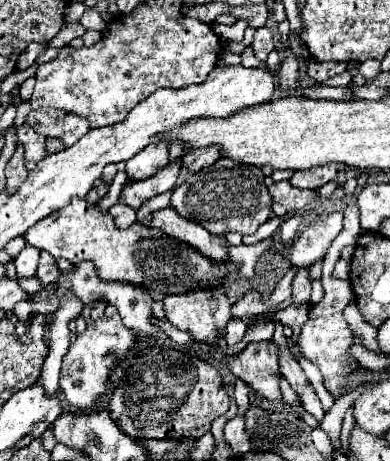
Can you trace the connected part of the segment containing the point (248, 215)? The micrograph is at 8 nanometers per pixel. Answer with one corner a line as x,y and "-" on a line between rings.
220,158
216,164
202,168
196,174
190,174
190,184
182,182
174,190
170,206
180,216
204,224
204,228
216,232
218,236
226,234
228,230
254,234
258,226
272,216
272,198
268,196
262,168
240,164
232,158

